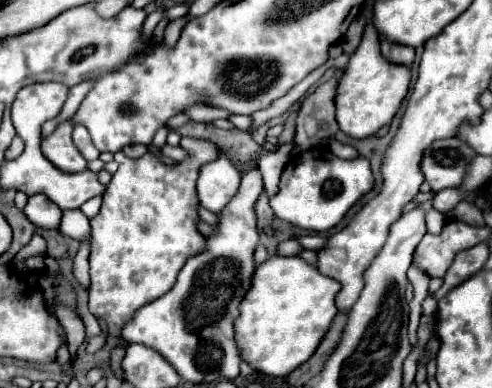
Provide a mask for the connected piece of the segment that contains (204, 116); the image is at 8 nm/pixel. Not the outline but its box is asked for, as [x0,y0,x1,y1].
[184,105,230,123]

